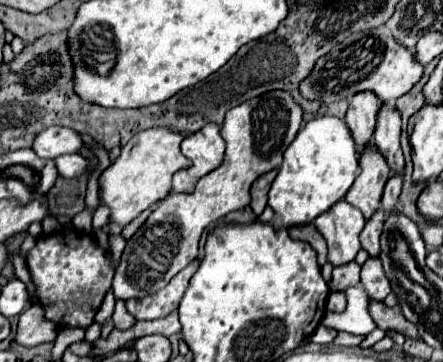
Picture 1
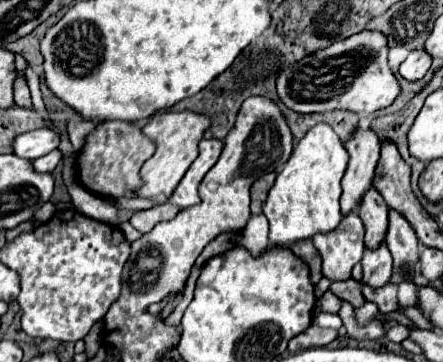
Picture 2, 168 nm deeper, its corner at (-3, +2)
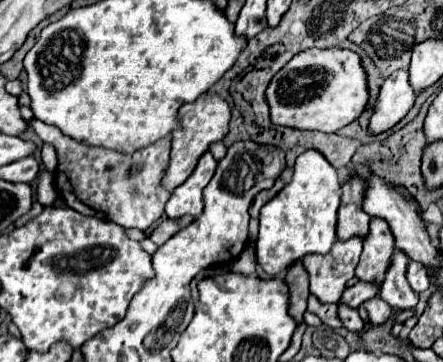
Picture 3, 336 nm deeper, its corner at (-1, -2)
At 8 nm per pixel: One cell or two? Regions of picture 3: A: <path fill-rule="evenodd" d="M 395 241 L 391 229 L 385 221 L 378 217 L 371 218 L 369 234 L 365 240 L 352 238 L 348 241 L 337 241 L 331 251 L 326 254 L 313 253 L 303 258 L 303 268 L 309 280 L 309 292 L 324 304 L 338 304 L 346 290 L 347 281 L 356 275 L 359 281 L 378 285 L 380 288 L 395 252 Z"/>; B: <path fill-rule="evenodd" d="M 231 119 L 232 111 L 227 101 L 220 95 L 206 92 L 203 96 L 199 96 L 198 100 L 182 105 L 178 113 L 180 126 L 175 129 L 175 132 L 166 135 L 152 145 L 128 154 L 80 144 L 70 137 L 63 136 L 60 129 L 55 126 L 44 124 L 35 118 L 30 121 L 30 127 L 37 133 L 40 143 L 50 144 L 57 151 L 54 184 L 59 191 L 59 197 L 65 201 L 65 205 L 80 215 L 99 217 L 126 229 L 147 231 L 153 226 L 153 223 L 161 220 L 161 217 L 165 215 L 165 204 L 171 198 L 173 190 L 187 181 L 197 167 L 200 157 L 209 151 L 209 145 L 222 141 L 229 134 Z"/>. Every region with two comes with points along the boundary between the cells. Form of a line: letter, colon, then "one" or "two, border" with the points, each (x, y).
A: two, border (363, 240), (359, 260), (354, 268), (355, 274)
B: two, border (172, 134), (168, 164), (161, 179), (161, 183), (172, 191)

